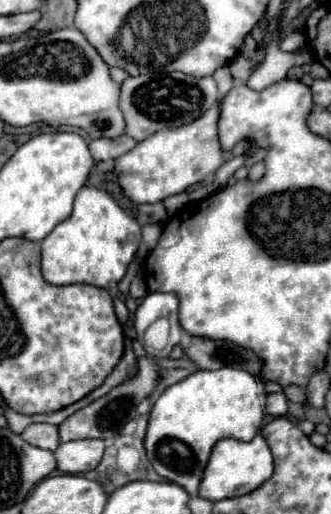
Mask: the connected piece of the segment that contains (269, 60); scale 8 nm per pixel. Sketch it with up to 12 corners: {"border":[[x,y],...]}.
{"border":[[273,33],[265,61],[249,77],[251,89],[265,89],[287,77],[295,65],[313,63],[311,51],[279,49]]}

